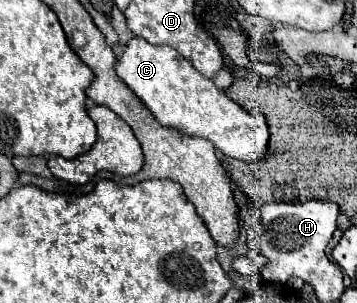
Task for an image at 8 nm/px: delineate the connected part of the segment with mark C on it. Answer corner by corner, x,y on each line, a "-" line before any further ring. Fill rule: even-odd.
132,37
116,61
116,73
148,105
160,125
172,127
182,135
204,137
224,155
234,159
260,161
266,155
266,117
262,113
250,115
246,109
226,97
224,91
218,91
212,79
206,79
200,71
194,71
194,67
168,45
152,45
142,37

